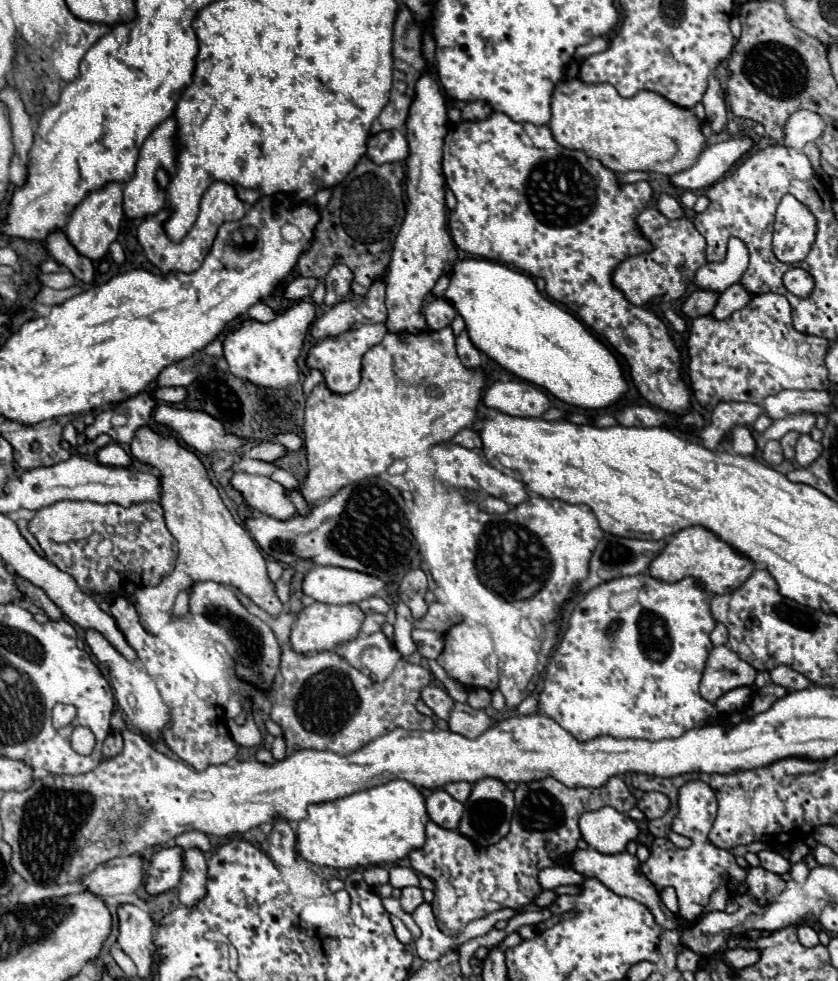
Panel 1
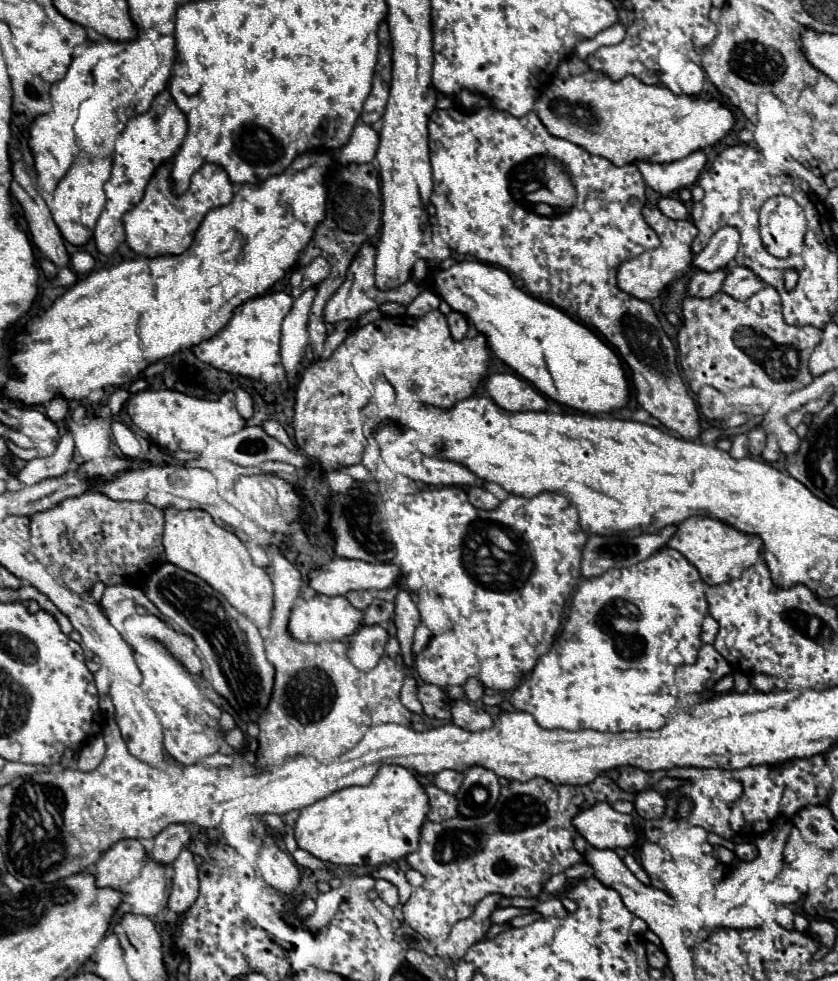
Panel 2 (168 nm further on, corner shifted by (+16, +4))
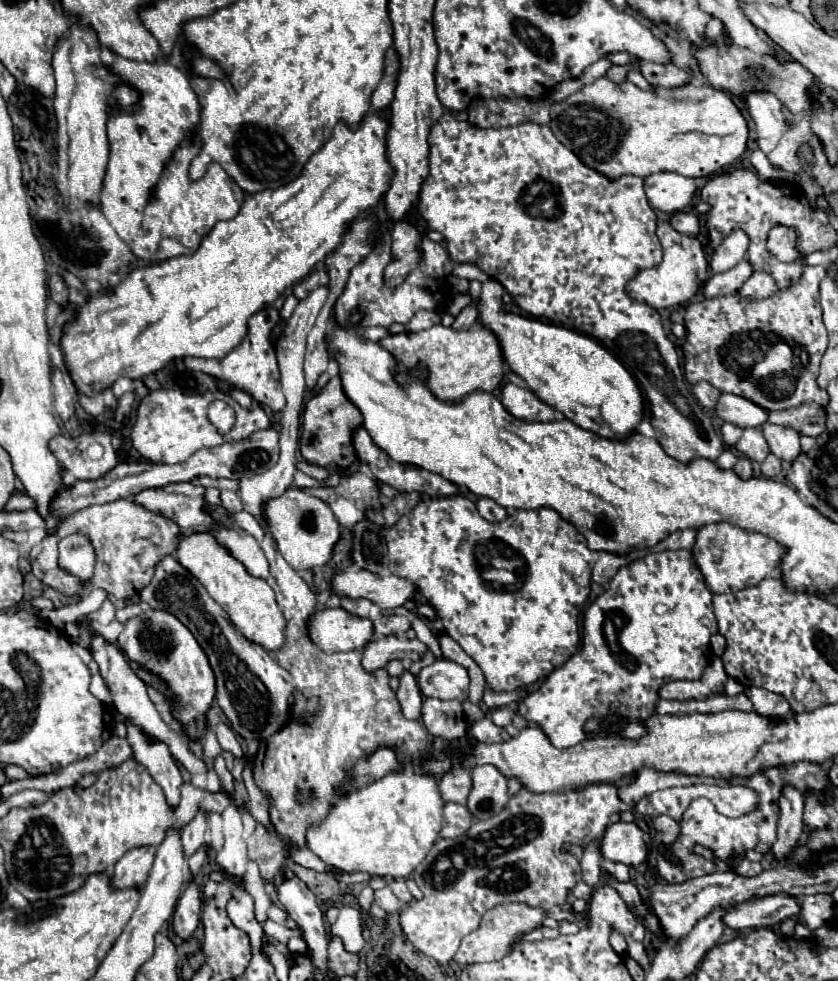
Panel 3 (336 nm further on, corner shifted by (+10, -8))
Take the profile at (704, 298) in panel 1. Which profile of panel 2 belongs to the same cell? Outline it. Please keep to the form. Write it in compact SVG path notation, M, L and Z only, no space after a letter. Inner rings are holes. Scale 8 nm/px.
M720 269L720 271L696 271L696 275L692 277L690 281L690 287L688 287L688 295L692 297L712 297L716 295L720 289L722 289L722 281L726 277L726 271Z

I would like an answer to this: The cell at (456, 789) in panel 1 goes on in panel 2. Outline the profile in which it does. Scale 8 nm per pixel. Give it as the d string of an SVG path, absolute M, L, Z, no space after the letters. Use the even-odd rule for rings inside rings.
M444 769L444 771L440 771L440 773L436 775L436 787L440 787L440 789L444 789L446 793L454 795L454 793L458 791L462 779L464 779L462 773L452 771L452 769Z

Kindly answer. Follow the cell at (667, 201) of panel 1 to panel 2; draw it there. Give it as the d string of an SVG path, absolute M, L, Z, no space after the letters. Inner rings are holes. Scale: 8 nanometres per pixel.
M660 197L660 201L658 201L658 209L666 215L666 217L670 217L670 219L686 219L688 217L688 209L686 209L686 205L682 205L682 201L678 201L678 199L674 199L674 197Z

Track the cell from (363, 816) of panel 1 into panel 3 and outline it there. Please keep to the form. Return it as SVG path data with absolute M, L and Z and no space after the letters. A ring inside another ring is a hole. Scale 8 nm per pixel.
M414 771L388 773L358 791L342 795L324 821L306 833L306 847L328 867L340 871L406 879L436 843L438 831L444 827L442 807L444 801L432 775Z

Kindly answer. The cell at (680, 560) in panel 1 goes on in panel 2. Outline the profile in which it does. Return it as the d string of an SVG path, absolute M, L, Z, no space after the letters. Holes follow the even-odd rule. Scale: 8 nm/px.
M688 517L678 525L666 547L680 551L698 569L706 585L728 583L730 577L738 579L744 569L748 569L762 557L762 539L758 535L742 533L732 525L712 517Z

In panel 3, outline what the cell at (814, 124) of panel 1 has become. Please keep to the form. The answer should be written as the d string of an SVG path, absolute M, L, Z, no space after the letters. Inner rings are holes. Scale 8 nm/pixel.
M752 91L750 95L746 95L744 101L748 103L750 117L756 119L758 149L770 153L788 127L782 113L782 103L768 91Z

